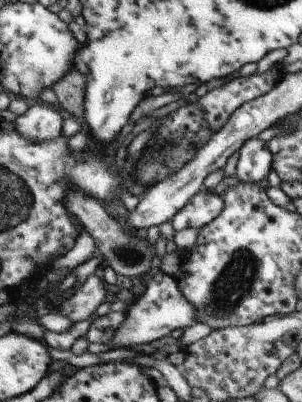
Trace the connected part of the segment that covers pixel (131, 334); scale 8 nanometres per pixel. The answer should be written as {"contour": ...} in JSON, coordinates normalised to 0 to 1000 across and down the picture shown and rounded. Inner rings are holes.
{"contour":[[[523,672],[490,704],[477,729],[417,771],[417,796],[391,816],[371,851],[358,851],[364,866],[447,866],[483,861],[520,846],[563,836],[583,816],[613,818],[656,801],[656,766],[596,726],[589,706],[573,687]]]}

